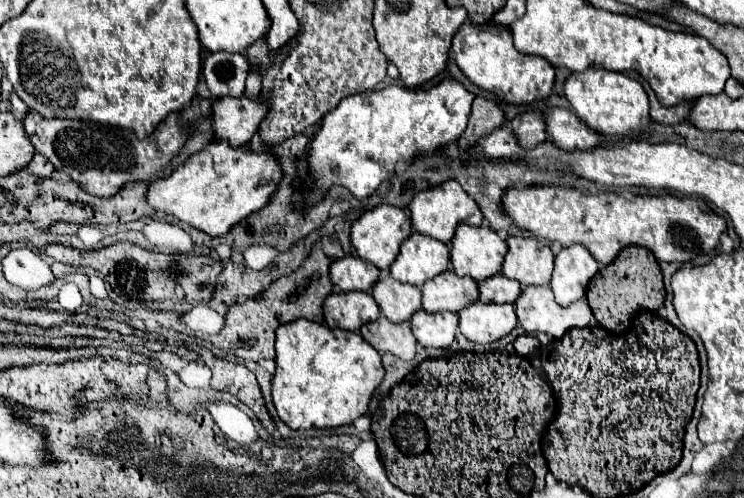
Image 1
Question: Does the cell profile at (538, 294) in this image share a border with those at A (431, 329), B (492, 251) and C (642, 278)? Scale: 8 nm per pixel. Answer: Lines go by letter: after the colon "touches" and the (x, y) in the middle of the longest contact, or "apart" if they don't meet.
A: apart
B: apart
C: touches (591, 311)

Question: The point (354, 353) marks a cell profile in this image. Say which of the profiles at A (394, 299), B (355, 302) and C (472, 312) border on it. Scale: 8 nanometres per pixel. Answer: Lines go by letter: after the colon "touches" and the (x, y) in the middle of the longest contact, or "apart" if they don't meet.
A: apart
B: touches (340, 327)
C: apart

